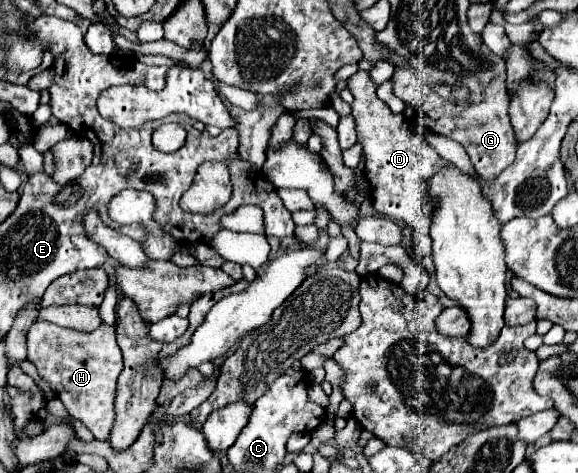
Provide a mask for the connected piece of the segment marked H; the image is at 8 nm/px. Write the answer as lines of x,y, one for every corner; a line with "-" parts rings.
38,320
30,326
26,334
26,350
28,350
28,360
36,366
40,378
58,394
70,416
80,420
98,440
107,441
110,426
114,422
114,396
116,396
116,380
122,372
122,352
116,344
116,330
114,326
98,326
92,332
82,332
82,330
70,330
56,326
46,320

